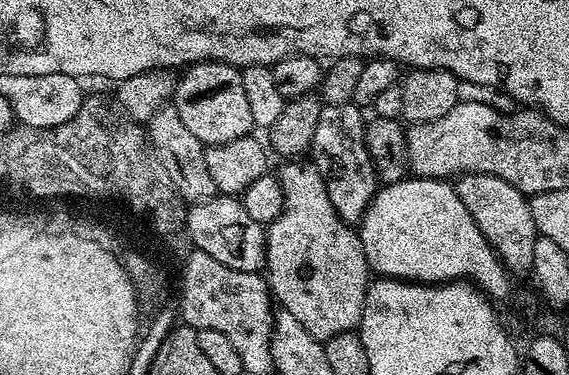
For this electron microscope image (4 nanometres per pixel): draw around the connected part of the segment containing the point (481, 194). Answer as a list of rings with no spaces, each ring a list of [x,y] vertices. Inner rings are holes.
[[[462,173],[456,178],[455,188],[459,199],[463,199],[463,207],[471,211],[471,219],[475,219],[479,231],[483,231],[487,243],[491,243],[510,274],[528,274],[533,267],[535,243],[539,236],[535,219],[531,219],[529,197],[493,173]]]

